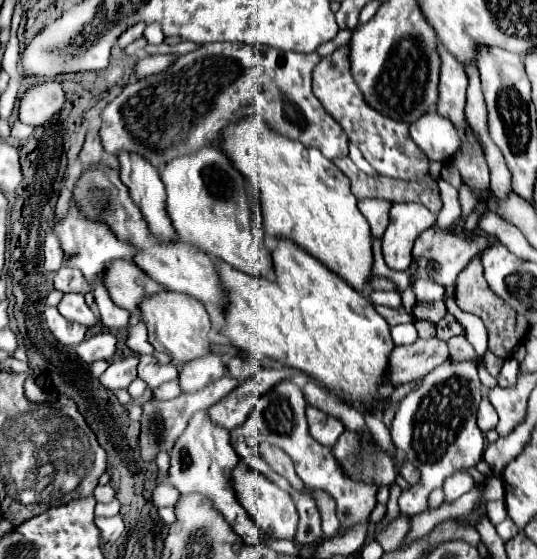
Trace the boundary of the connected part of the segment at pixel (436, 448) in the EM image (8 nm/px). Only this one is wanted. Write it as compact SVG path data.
M450 361L450 363L436 367L432 373L428 373L422 379L420 387L400 401L394 423L390 427L392 441L394 441L396 449L404 453L404 459L414 463L422 471L420 483L410 487L408 491L404 491L398 499L402 515L414 517L414 515L426 511L428 509L428 493L432 489L442 487L442 483L448 475L454 475L456 471L460 471L464 467L474 467L482 459L484 435L476 425L476 409L478 409L480 399L482 399L482 391L480 391L480 379L478 379L476 365L472 361Z

